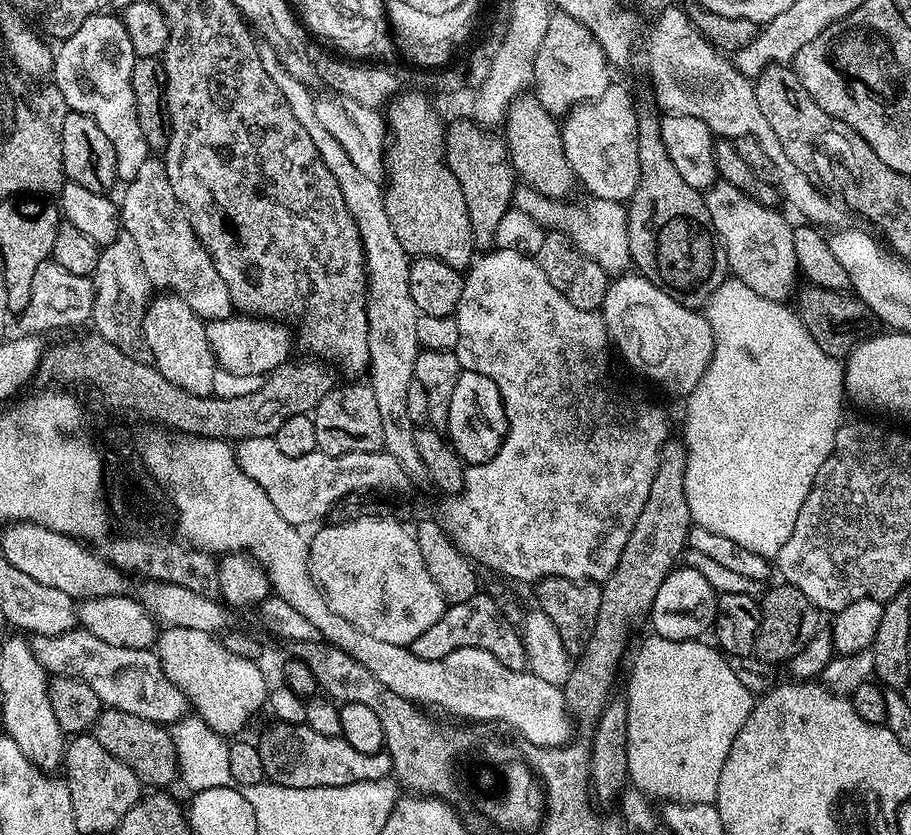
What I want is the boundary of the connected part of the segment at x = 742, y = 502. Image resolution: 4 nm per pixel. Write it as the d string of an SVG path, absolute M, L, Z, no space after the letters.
M725 278L722 286L718 286L718 290L714 290L714 294L708 299L706 315L712 333L716 336L716 345L698 386L694 386L694 390L686 396L688 428L692 432L700 432L700 445L688 452L688 469L684 475L684 493L688 498L690 514L697 525L708 528L714 534L724 535L735 545L767 558L776 558L779 557L782 546L786 546L786 542L794 534L798 514L810 494L812 483L816 481L816 476L824 469L825 462L836 448L836 435L842 423L840 415L844 412L844 400L846 401L844 364L837 357L822 350L818 342L814 342L810 330L806 330L799 315L787 303L762 298L758 290L750 290L750 286L746 286L746 282L741 280Z

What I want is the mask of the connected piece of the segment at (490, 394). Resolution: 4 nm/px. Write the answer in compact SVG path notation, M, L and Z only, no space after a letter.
M461 371L458 386L454 386L454 398L450 398L447 439L465 465L484 464L502 446L508 433L508 419L504 413L504 399L498 386L477 372Z

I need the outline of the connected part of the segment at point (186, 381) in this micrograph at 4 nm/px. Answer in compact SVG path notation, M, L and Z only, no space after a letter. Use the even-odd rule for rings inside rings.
M153 295L144 319L144 342L150 353L151 363L156 365L159 372L166 378L166 382L174 382L174 386L190 394L213 395L214 374L218 370L218 365L210 346L208 325L204 317L199 316L181 296Z

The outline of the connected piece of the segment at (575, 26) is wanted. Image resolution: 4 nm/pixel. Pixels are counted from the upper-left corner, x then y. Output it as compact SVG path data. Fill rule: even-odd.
M553 11L538 50L534 81L534 94L546 111L557 118L564 118L578 105L597 100L613 83L611 71L607 54L592 36L591 30L566 13Z

